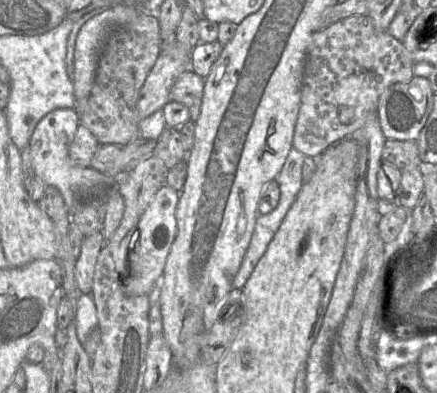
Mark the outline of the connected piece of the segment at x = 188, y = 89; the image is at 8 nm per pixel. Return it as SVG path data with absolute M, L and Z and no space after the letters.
M191 69L178 76L170 90L170 100L182 103L189 109L190 121L195 122L201 109L204 78Z

